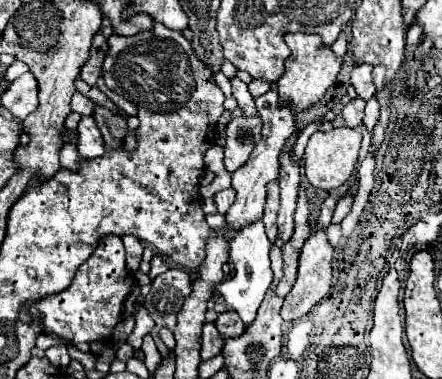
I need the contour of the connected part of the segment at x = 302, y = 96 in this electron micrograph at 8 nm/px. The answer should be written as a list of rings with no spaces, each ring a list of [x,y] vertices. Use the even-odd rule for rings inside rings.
[[[287,33],[285,43],[291,49],[289,59],[285,61],[285,71],[281,79],[277,81],[277,93],[279,93],[279,103],[289,105],[293,113],[301,113],[315,105],[325,91],[335,83],[335,77],[341,67],[341,59],[333,55],[329,47],[321,45],[319,35],[303,35],[303,33]]]

